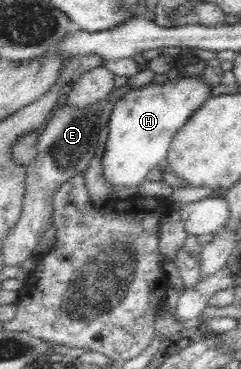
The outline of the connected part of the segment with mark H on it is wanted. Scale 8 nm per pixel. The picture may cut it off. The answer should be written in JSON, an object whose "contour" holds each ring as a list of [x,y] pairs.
{"contour":[[[183,76],[178,80],[173,77],[164,84],[130,89],[118,99],[109,113],[107,141],[100,156],[102,178],[106,185],[113,190],[138,187],[151,169],[163,164],[173,135],[203,105],[209,89],[195,76]]]}

